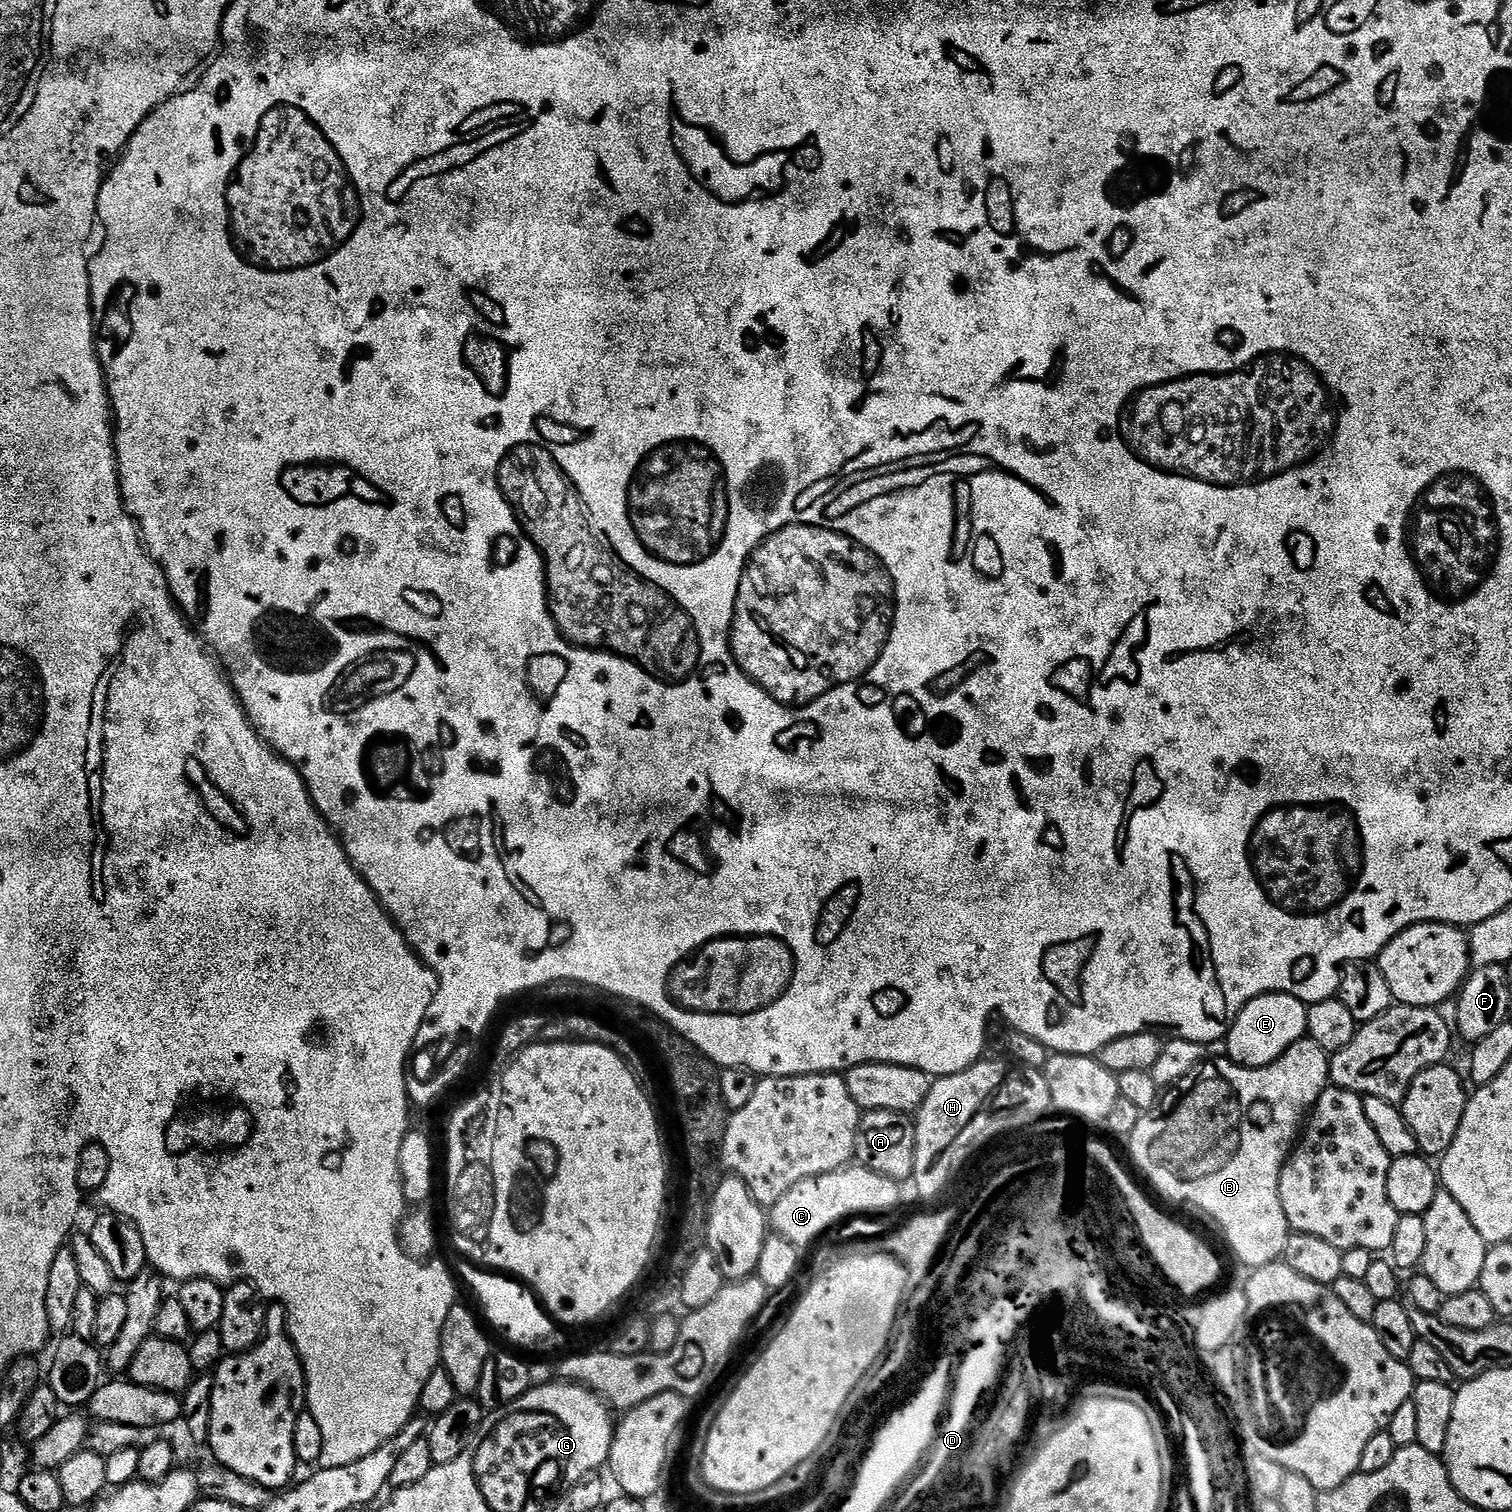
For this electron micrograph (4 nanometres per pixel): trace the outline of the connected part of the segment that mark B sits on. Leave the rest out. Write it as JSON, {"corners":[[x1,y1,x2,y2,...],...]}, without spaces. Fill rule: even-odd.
{"corners":[[1307,1038,1294,1042,1287,1050,1274,1062,1270,1062,1264,1068,1243,1068,1241,1064,1235,1064,1233,1060,1227,1058,1205,1059,1190,1074,1186,1074,1180,1083,1175,1085,1176,1097,1172,1100,1169,1108,1157,1107,1151,1114,1141,1115,1140,1121,1134,1126,1134,1130,1127,1137,1126,1148,1132,1151,1132,1160,1144,1171,1144,1176,1165,1196,1168,1200,1173,1200,1176,1204,1192,1203,1200,1212,1205,1212,1218,1227,1224,1231,1224,1236,1228,1239,1228,1244,1232,1247,1232,1252,1251,1270,1265,1268,1267,1264,1275,1264,1283,1257,1286,1250,1286,1242,1290,1235,1290,1229,1286,1222,1286,1214,1282,1210,1282,1202,1278,1194,1278,1182,1284,1169,1284,1161,1288,1159,1288,1153,1292,1151,1305,1123,1306,1114,1312,1111,1312,1107,1318,1102,1318,1098,1330,1086,1332,1065,1329,1053,1318,1046,1318,1042]]}

